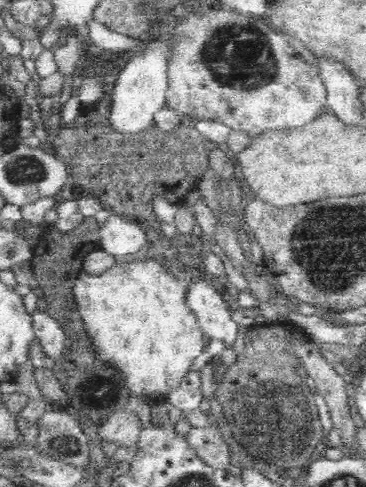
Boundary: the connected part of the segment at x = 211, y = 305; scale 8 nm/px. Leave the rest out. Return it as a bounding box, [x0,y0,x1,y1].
[186,281,239,347]

